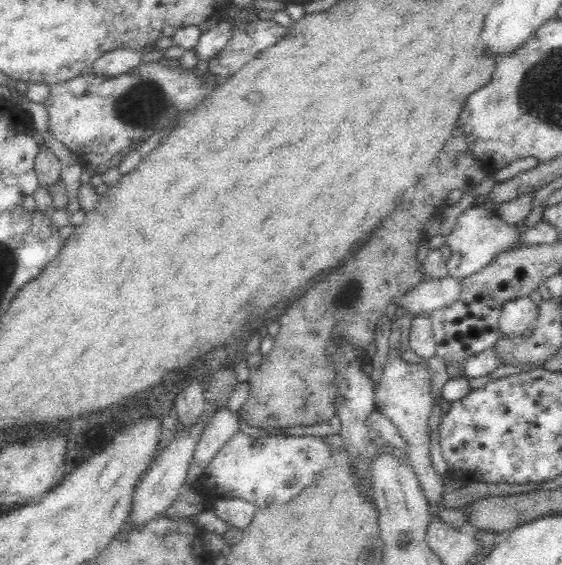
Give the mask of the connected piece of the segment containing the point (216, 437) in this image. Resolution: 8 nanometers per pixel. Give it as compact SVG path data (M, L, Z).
M229 409L217 414L196 446L191 464L195 464L203 473L217 452L235 434L240 422L239 416L233 414Z

